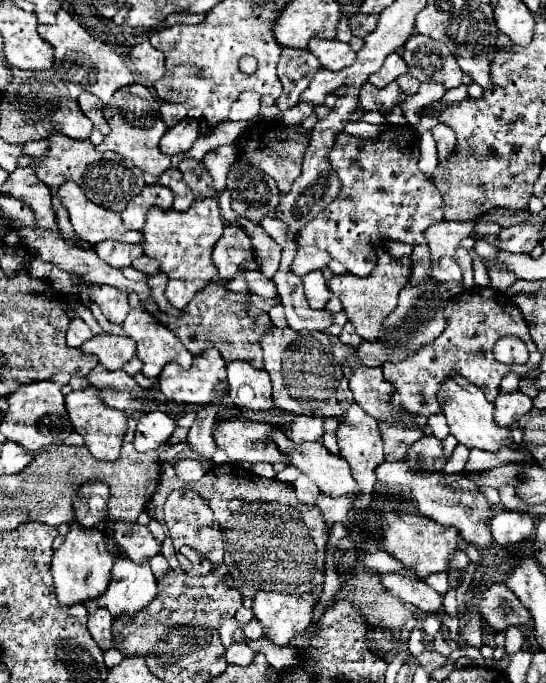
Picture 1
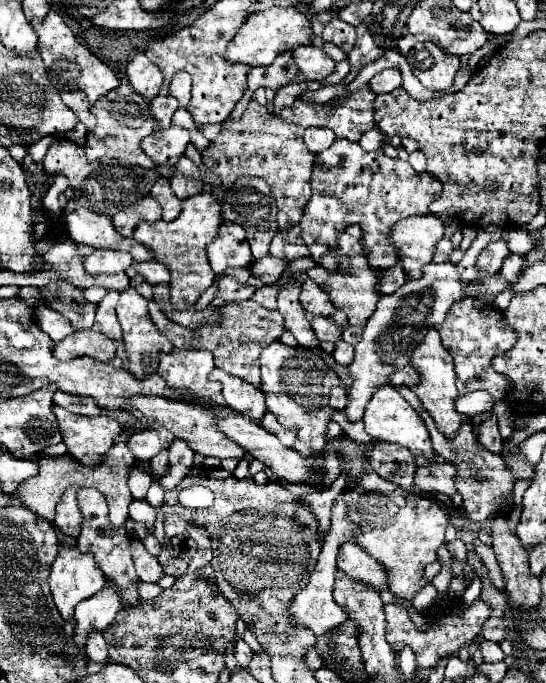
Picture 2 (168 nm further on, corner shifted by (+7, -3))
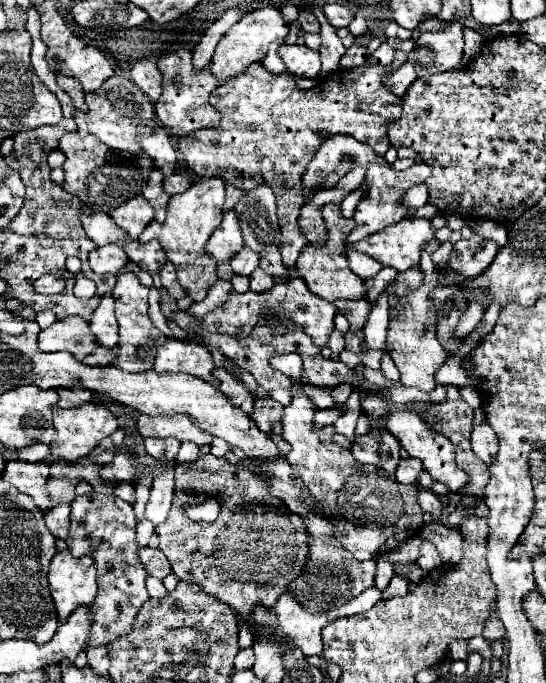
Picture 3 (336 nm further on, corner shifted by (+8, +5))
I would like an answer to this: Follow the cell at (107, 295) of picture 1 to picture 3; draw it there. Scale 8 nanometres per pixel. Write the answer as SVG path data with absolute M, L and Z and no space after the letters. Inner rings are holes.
M112 295L102 297L98 309L92 315L90 331L96 337L96 343L102 347L116 347L118 343L118 323L114 315L114 299Z

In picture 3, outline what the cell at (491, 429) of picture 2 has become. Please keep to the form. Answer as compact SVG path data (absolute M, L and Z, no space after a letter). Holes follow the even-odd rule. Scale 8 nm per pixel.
M488 423L474 427L470 443L472 443L472 451L478 455L478 459L482 459L482 463L490 465L494 461L498 453L498 439Z

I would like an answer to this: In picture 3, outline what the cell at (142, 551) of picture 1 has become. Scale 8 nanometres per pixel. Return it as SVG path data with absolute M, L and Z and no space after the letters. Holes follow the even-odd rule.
M150 547L140 549L140 559L142 559L148 575L152 575L156 579L164 579L166 575L172 573L170 563L168 563L166 555L160 549L150 549Z

